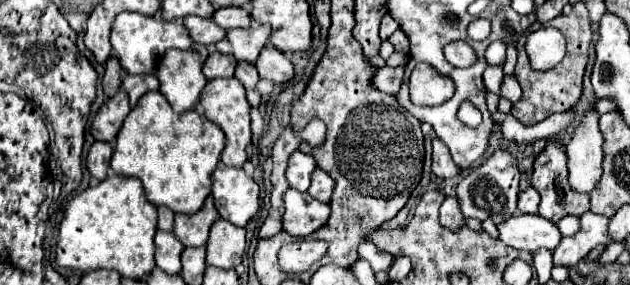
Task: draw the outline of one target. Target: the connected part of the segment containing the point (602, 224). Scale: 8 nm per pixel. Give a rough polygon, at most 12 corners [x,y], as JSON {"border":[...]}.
{"border":[[585,212],[581,230],[559,246],[555,264],[573,266],[599,244],[609,246],[607,216]]}

